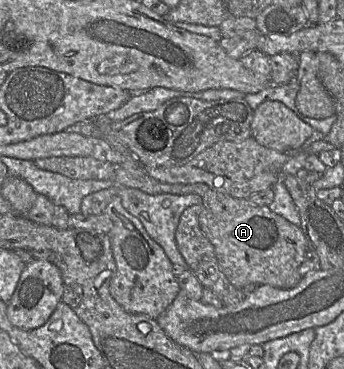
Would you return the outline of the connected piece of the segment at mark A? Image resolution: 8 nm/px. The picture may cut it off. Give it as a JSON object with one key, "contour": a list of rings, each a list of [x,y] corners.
{"contour":[[[98,116],[92,121],[101,131],[102,139],[122,156],[122,162],[115,167],[112,178],[116,186],[139,189],[150,195],[197,194],[202,198],[202,211],[198,218],[200,229],[213,245],[219,267],[234,287],[241,291],[258,285],[290,289],[300,282],[299,267],[308,250],[308,242],[300,226],[272,212],[269,206],[258,206],[248,199],[221,194],[204,183],[168,184],[153,179],[114,134],[109,116]]]}

